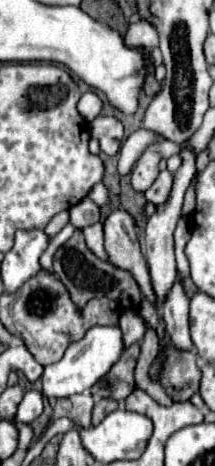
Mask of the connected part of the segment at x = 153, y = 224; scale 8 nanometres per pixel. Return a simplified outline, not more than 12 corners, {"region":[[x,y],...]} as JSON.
{"region":[[195,156],[183,164],[165,204],[145,224],[147,268],[157,304],[177,280],[173,232],[183,194],[195,176]]}

